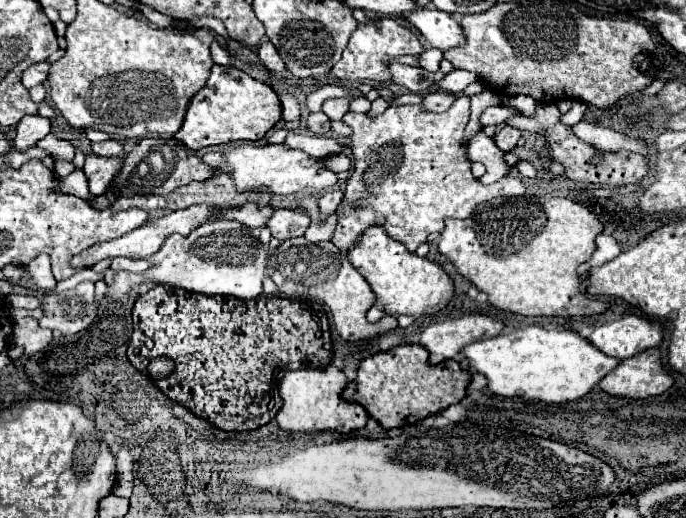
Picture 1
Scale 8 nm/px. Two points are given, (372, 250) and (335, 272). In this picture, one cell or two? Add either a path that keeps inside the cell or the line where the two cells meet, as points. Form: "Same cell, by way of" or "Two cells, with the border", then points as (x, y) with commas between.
Two cells, with the border (347, 256), (350, 263), (366, 279), (375, 295), (374, 304), (368, 309), (366, 319), (370, 323), (377, 323), (387, 316), (396, 316), (397, 318)

